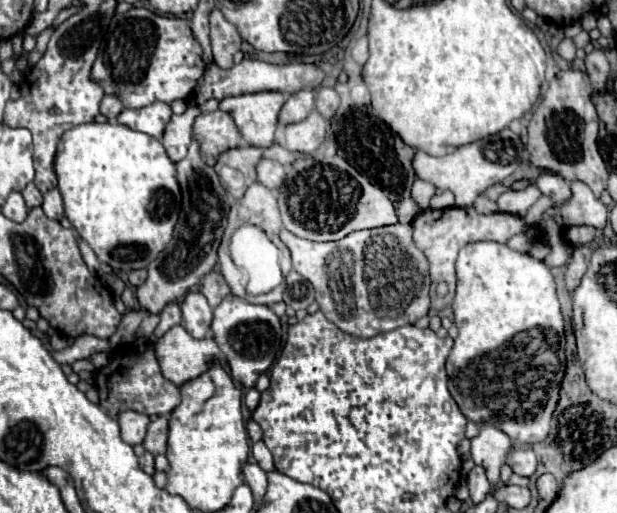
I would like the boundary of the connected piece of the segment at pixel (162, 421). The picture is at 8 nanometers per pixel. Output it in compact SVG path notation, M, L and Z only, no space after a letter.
M158 416L158 420L148 424L148 432L144 438L144 448L152 454L166 452L166 434L168 434L168 416Z

